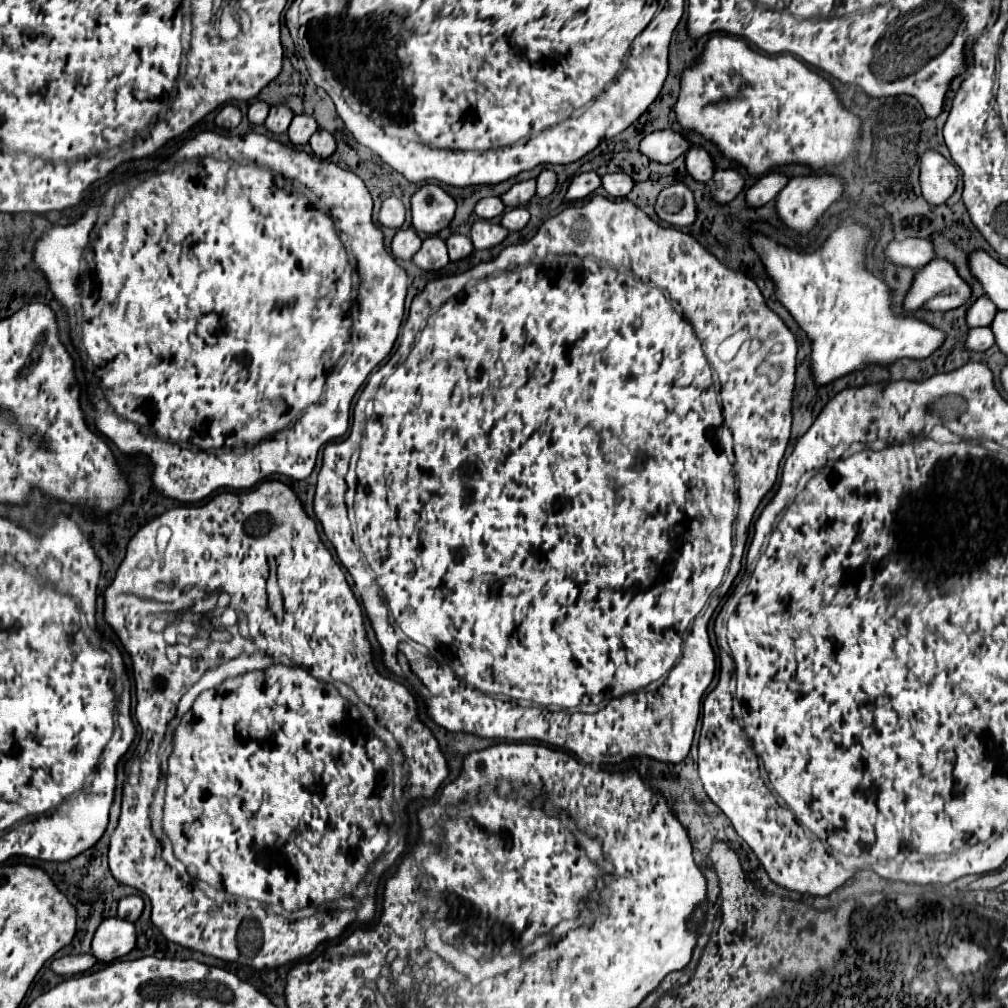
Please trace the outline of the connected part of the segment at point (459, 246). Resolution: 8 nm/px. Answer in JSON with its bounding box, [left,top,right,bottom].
[447,233,473,261]

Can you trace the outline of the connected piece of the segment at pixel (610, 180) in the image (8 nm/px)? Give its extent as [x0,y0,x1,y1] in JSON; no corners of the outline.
[603,173,633,197]

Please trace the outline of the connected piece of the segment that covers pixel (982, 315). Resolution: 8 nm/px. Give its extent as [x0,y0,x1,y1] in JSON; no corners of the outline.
[967,297,997,327]

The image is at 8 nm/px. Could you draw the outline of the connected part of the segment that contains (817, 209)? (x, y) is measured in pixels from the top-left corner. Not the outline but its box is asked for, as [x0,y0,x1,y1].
[777,175,845,233]

